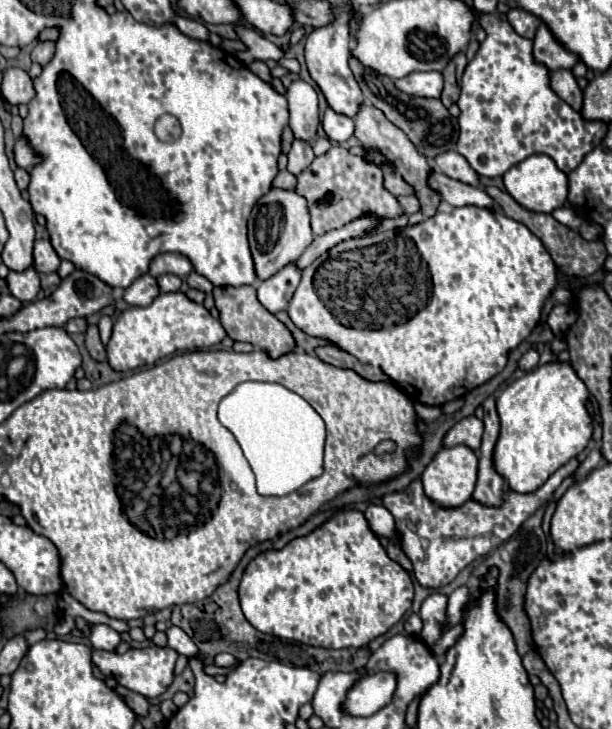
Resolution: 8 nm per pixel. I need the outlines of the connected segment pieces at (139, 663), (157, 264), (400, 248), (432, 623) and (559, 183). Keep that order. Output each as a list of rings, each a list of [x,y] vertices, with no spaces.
[[[144,647],[144,649],[128,649],[126,653],[118,655],[112,651],[94,651],[92,661],[98,665],[98,669],[106,677],[114,677],[120,685],[128,687],[130,691],[136,691],[144,697],[158,697],[162,695],[174,681],[174,663],[178,659],[178,653],[170,647]]]
[[[162,253],[162,255],[156,255],[150,261],[150,269],[148,269],[148,273],[152,277],[160,277],[164,273],[174,273],[174,275],[178,275],[182,279],[190,271],[192,271],[192,263],[184,255],[180,255],[180,253]]]
[[[466,205],[466,207],[458,207],[458,209],[450,209],[450,211],[438,211],[434,217],[430,217],[414,227],[408,225],[408,227],[396,229],[396,231],[382,231],[382,233],[376,233],[376,237],[342,241],[340,245],[332,247],[326,255],[318,257],[312,265],[308,265],[302,271],[302,281],[300,281],[294,297],[290,299],[288,315],[294,321],[294,325],[300,327],[304,333],[332,341],[340,349],[358,357],[362,363],[380,365],[380,369],[400,385],[400,389],[406,393],[406,397],[410,401],[440,407],[456,397],[466,395],[474,387],[486,383],[488,379],[492,379],[506,367],[510,351],[514,347],[518,347],[540,321],[544,303],[556,289],[556,279],[558,279],[556,265],[552,265],[552,257],[548,257],[548,251],[544,249],[542,241],[534,233],[530,233],[518,221],[506,217],[502,211]]]
[[[434,593],[430,597],[426,597],[426,601],[422,603],[420,609],[420,617],[424,621],[424,639],[426,643],[434,643],[436,639],[440,639],[440,625],[444,625],[446,621],[446,595]]]
[[[532,155],[520,165],[508,169],[508,173],[504,173],[504,187],[516,199],[518,205],[534,213],[552,213],[560,209],[566,203],[568,195],[566,173],[560,173],[560,169],[556,169],[556,163],[544,155]]]

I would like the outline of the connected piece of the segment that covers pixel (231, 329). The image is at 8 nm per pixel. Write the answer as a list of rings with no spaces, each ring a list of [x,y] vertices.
[[[242,285],[242,287],[216,287],[214,289],[214,301],[220,311],[220,323],[224,325],[226,333],[234,341],[246,341],[254,347],[260,347],[268,353],[270,359],[278,359],[290,351],[296,349],[296,341],[290,333],[290,329],[278,321],[258,299],[256,299],[256,287]]]

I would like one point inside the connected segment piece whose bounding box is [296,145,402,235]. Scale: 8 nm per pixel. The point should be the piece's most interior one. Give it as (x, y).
(338, 186)

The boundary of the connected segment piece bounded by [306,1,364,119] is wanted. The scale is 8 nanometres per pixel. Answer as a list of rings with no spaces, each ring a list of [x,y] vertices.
[[[342,1],[340,5],[334,5],[334,17],[336,21],[324,29],[314,29],[306,41],[306,65],[310,71],[310,77],[318,83],[322,89],[328,105],[338,113],[346,117],[356,117],[360,111],[360,105],[364,103],[360,85],[356,83],[350,67],[350,37],[348,37],[348,11],[352,9],[350,1]]]

